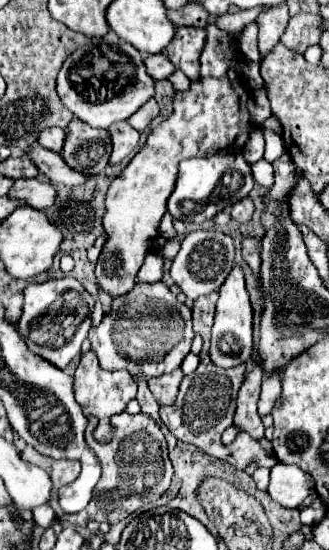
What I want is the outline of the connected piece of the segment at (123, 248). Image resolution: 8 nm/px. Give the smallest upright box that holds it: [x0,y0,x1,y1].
[96,19,282,297]

